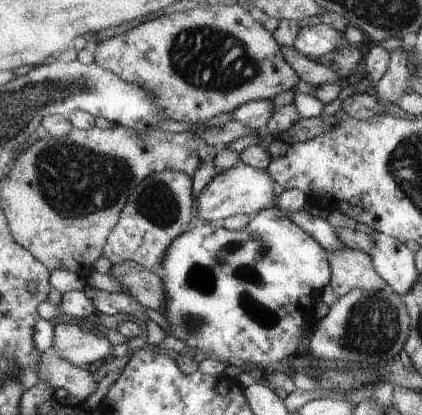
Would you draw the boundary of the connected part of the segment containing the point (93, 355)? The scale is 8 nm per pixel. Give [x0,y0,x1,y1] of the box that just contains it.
[54,323,114,366]

